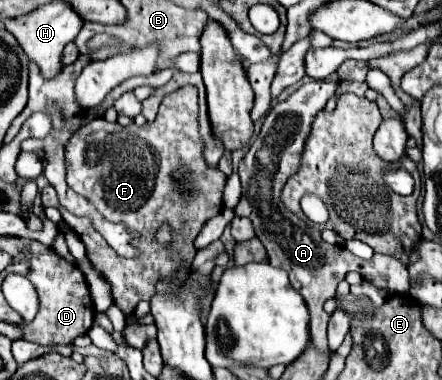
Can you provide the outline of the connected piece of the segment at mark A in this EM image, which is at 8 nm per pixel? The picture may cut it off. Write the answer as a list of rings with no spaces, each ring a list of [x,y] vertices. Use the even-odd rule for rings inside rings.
[[[337,77],[329,82],[309,81],[303,83],[297,91],[293,91],[285,101],[277,103],[265,117],[259,135],[251,141],[245,157],[239,163],[239,177],[241,177],[241,201],[233,209],[235,215],[245,215],[251,219],[255,235],[261,239],[263,247],[267,249],[269,263],[273,267],[281,267],[287,271],[289,281],[295,291],[301,293],[305,299],[309,313],[311,313],[311,337],[319,351],[329,353],[327,347],[327,321],[329,315],[323,311],[323,303],[335,295],[337,283],[345,279],[349,271],[357,271],[369,277],[377,287],[389,289],[391,293],[407,293],[410,289],[410,278],[406,265],[397,257],[375,253],[371,261],[359,259],[349,253],[341,245],[329,245],[321,239],[321,231],[309,227],[301,221],[295,213],[291,213],[285,203],[281,201],[281,189],[293,171],[299,167],[301,151],[305,145],[305,135],[309,135],[309,127],[317,115],[325,107],[325,103],[336,94],[343,79]],[[331,279],[331,281],[329,281]]]

